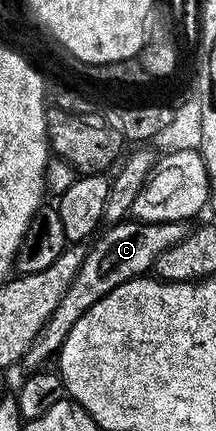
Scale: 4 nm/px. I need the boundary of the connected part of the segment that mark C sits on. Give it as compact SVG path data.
M121 221L111 224L107 228L108 232L105 230L88 247L86 257L78 269L74 281L70 281L70 289L66 289L66 297L62 297L62 301L58 301L58 309L54 309L54 313L50 313L50 321L46 321L46 325L42 325L42 329L38 329L38 337L34 337L30 349L26 349L22 360L25 372L41 370L47 364L44 362L51 355L53 358L59 352L70 329L74 329L74 325L78 325L78 317L82 317L86 313L86 309L90 309L98 301L102 301L102 297L106 297L106 293L118 289L118 285L151 272L156 266L156 258L166 249L170 249L170 245L178 245L178 241L182 241L188 236L190 230L187 222L128 222Z

